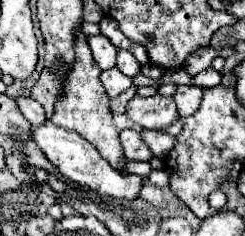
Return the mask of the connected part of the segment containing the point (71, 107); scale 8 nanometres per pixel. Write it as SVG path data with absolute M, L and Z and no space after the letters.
M77 31L77 39L75 39L75 65L67 77L67 85L63 89L63 97L59 99L59 103L55 105L55 113L51 117L51 121L63 129L75 131L79 133L83 139L87 139L97 151L99 155L117 171L127 175L127 167L125 167L125 155L119 143L119 131L113 125L113 113L109 107L109 97L105 95L105 89L99 81L101 69L95 65L93 57L91 57L91 49L87 45L87 37Z

